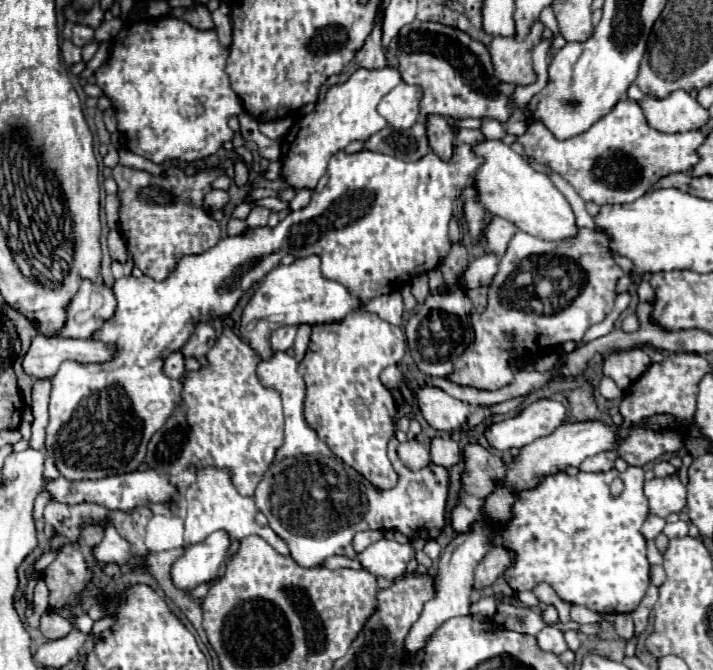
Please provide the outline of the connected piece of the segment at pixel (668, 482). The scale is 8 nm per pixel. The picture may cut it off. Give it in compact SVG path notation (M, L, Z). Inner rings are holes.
M677 476L653 478L645 482L645 496L651 514L663 514L663 510L681 510L685 506L687 490Z

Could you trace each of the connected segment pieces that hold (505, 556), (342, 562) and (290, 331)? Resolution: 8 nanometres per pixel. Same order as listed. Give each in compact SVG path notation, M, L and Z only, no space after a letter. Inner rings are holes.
M493 546L487 552L485 560L475 570L475 586L477 588L491 586L513 564L515 564L515 552L513 550L509 550L505 546Z
M331 556L331 558L325 562L325 566L331 568L331 570L337 570L337 568L355 568L355 570L359 570L359 568L361 568L361 564L359 564L357 560L351 560L351 558L347 558L347 556Z
M281 326L271 334L271 348L273 350L287 350L293 346L297 326Z

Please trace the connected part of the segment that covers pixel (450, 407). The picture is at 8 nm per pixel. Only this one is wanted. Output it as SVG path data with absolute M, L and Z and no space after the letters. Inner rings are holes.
M421 386L413 390L423 418L439 432L457 432L469 420L469 406L439 388Z

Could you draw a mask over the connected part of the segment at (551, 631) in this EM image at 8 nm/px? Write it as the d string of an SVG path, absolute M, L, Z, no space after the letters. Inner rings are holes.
M543 628L539 634L537 634L537 642L539 642L539 648L545 650L545 652L553 652L553 654L563 654L567 650L567 642L563 638L563 632L557 630L557 628Z

